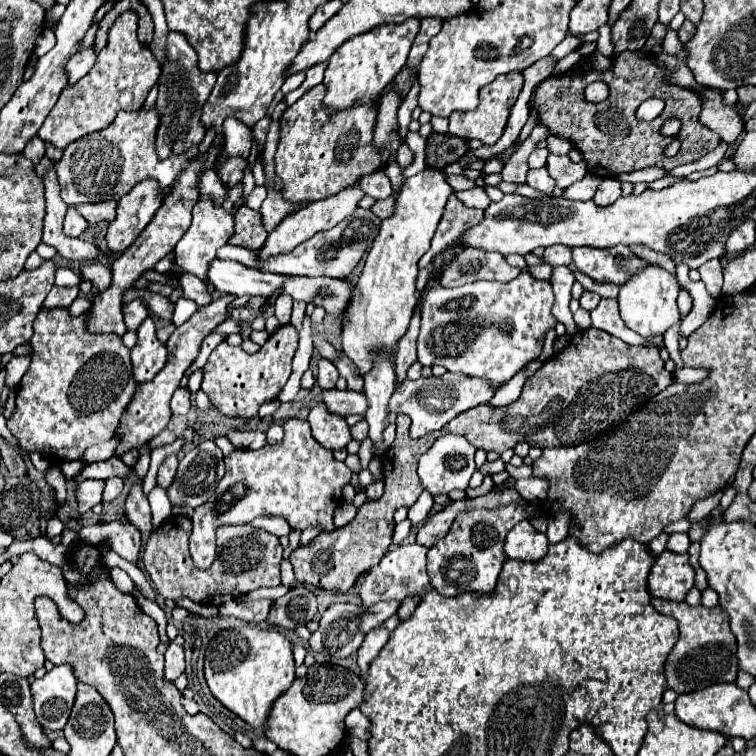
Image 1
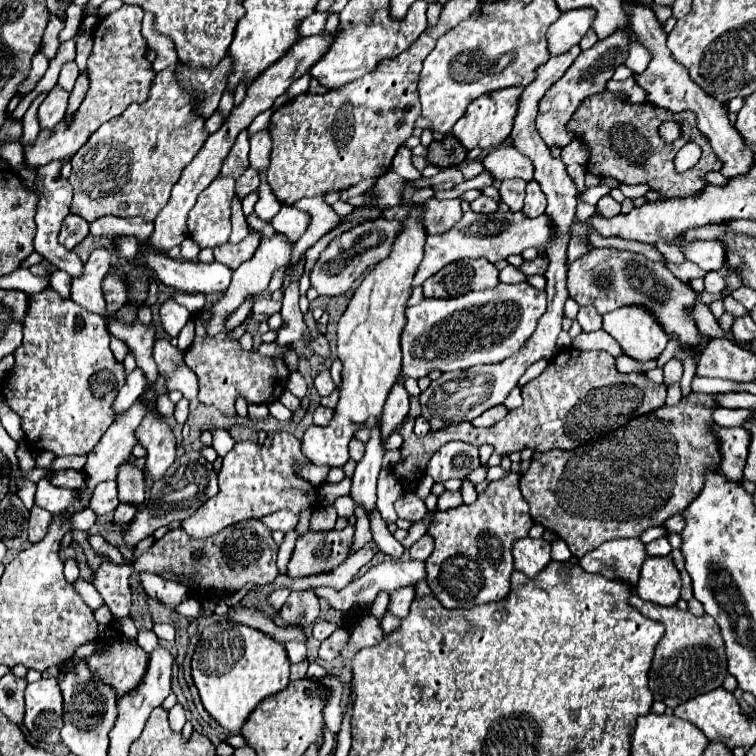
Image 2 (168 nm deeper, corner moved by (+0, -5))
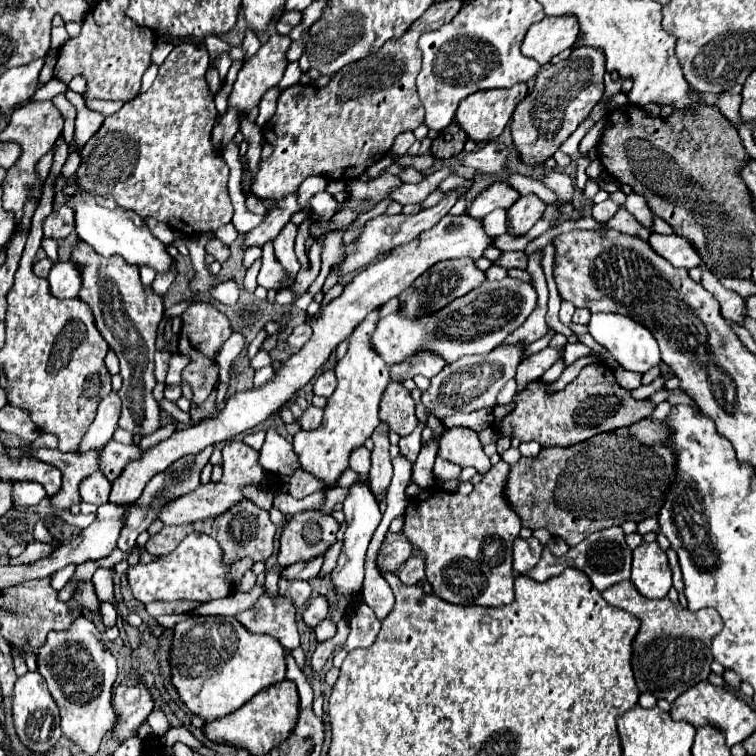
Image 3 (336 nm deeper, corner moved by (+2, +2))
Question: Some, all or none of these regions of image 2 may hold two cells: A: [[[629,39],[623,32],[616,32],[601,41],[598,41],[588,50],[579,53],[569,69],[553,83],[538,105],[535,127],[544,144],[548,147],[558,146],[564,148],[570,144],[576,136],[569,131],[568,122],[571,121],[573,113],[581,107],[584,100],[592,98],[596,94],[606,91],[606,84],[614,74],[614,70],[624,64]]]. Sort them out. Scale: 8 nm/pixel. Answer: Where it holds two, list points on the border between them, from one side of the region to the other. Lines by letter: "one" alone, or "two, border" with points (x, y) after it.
A: one

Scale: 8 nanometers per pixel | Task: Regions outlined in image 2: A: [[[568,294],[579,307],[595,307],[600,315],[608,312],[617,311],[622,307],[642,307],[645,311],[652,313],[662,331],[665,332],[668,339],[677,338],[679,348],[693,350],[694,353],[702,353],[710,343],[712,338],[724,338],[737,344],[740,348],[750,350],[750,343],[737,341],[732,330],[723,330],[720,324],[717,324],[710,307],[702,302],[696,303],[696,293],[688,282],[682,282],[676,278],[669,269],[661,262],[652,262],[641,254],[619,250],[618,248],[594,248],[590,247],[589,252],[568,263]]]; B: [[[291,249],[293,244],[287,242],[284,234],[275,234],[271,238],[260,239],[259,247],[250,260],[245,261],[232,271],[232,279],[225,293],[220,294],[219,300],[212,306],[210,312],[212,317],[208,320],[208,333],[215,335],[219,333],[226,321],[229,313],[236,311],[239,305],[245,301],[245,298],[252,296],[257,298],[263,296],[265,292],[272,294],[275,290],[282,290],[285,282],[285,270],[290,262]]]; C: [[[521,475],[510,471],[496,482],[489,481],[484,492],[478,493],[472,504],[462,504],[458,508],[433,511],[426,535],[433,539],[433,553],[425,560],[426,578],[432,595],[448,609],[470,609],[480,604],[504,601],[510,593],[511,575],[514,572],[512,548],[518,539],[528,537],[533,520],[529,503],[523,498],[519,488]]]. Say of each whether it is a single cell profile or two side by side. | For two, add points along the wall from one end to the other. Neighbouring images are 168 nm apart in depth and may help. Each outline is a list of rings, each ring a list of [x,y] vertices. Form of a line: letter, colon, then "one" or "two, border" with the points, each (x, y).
A: two, border (696, 303), (692, 307), (691, 316), (696, 327), (709, 339)
B: two, border (286, 266), (281, 265), (270, 276), (266, 286), (267, 291)
C: one

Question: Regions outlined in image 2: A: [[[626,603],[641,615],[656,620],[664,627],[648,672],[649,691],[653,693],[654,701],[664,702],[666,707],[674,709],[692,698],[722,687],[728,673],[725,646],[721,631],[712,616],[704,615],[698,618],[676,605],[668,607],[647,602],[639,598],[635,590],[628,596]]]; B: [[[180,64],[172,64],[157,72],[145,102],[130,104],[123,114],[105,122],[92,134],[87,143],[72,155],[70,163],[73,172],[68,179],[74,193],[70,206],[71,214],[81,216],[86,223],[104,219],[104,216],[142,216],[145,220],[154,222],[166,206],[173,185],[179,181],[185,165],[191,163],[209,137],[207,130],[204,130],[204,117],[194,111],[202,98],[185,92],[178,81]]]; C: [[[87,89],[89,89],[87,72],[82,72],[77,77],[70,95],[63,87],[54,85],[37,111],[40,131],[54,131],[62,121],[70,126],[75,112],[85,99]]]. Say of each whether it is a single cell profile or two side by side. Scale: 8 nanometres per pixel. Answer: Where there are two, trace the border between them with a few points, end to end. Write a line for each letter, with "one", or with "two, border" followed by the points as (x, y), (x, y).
A: one
B: one
C: two, border (70, 95), (67, 98), (65, 114), (63, 116), (64, 120)

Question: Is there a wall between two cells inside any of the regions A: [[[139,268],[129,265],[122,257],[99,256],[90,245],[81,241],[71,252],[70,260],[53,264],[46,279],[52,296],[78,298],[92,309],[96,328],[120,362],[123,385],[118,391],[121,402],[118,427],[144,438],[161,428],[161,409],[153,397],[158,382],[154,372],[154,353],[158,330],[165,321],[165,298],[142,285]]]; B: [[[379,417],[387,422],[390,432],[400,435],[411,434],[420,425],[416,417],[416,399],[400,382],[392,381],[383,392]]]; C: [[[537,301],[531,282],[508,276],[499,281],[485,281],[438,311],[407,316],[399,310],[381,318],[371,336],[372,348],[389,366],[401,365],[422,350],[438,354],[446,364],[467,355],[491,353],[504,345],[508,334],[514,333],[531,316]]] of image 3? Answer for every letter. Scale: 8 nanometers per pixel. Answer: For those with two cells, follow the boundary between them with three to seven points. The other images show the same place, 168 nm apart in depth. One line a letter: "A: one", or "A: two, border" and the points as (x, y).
A: two, border (70, 260), (74, 260), (81, 270), (81, 285), (78, 297)
B: one
C: one

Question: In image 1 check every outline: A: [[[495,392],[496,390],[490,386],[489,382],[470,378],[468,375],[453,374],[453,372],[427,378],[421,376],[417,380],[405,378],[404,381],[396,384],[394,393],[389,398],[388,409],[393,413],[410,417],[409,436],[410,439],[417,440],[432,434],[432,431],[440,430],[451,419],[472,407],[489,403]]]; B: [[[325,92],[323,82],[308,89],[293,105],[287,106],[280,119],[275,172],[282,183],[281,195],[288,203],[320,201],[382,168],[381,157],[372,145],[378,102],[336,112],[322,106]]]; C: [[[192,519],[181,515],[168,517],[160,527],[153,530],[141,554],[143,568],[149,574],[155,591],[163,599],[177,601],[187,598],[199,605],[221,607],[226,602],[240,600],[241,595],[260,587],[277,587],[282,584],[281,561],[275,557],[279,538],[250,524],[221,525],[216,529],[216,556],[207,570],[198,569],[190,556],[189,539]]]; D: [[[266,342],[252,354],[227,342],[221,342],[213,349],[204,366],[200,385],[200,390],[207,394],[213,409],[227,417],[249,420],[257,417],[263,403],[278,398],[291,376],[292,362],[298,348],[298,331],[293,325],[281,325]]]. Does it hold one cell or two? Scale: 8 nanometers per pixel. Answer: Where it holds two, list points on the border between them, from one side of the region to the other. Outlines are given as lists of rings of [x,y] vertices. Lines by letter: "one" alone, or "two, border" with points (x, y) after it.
A: one
B: one
C: one
D: one

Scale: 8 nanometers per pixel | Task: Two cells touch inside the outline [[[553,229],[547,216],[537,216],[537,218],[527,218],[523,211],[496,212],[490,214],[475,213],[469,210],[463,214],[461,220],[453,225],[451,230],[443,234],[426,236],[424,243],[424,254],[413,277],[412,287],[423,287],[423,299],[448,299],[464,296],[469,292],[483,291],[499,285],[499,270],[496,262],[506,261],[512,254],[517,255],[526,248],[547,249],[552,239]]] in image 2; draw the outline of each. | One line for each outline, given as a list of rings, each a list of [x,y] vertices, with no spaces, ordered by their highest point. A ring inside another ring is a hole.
[[[511,209],[509,212],[496,210],[490,214],[475,213],[469,210],[463,214],[457,224],[453,225],[451,230],[443,234],[426,236],[424,254],[413,277],[412,287],[422,286],[427,278],[457,260],[485,259],[496,265],[496,262],[506,261],[506,258],[512,254],[521,255],[526,248],[547,249],[552,233],[551,223],[545,215],[532,219],[523,215],[523,211]]]
[[[485,259],[457,260],[423,282],[423,299],[448,299],[499,285],[499,270]]]

